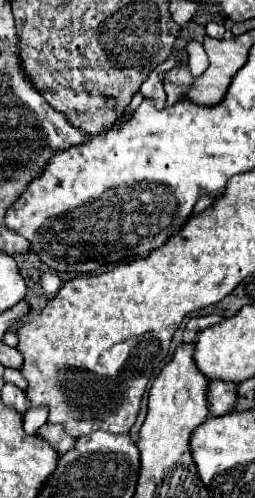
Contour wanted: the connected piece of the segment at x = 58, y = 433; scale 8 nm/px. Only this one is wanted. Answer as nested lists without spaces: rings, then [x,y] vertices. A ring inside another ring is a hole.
[[[59,424],[41,426],[37,434],[39,434],[41,438],[45,438],[45,440],[57,450],[57,454],[69,452],[69,450],[73,448],[73,444],[75,444],[75,438],[69,436],[69,434],[63,430],[63,426],[59,426]]]

